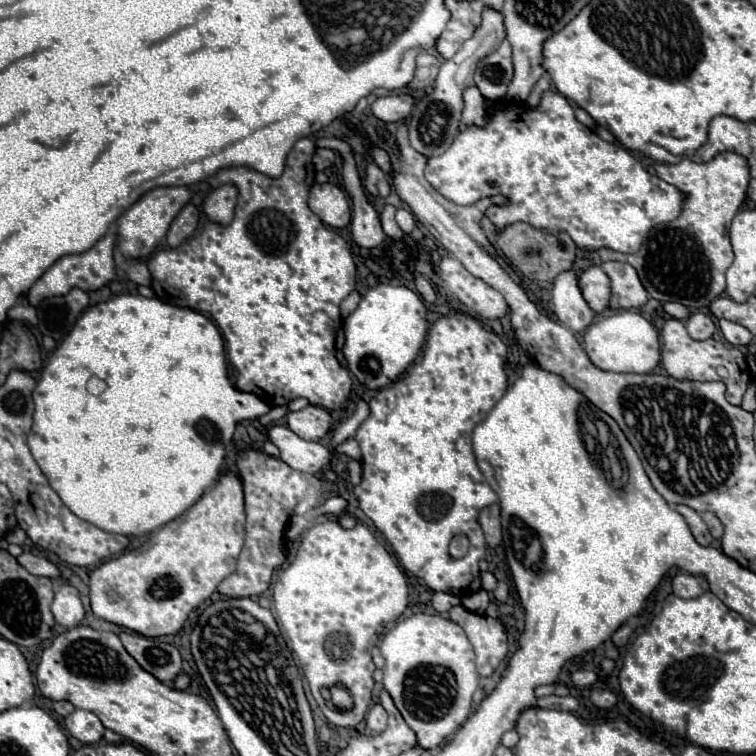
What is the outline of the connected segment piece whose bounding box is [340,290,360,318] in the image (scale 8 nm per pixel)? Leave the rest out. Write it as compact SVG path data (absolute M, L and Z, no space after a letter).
M352 290L352 292L350 292L350 296L348 296L348 298L342 302L342 306L340 306L340 308L342 308L342 316L346 318L348 314L352 314L352 312L356 310L358 302L360 302L360 294L358 294L356 290Z

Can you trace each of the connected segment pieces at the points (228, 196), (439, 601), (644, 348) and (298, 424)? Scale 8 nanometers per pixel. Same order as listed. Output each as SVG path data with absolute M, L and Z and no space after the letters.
M232 184L216 188L204 202L206 218L210 222L222 222L222 226L226 226L226 222L230 222L230 218L234 218L236 198L238 198L238 190Z
M434 592L432 596L432 606L436 612L440 614L446 614L452 606L458 606L460 604L460 598L454 596L454 594L446 594L446 592Z
M634 310L608 314L586 328L584 350L592 364L608 372L638 372L648 374L660 362L660 340L656 328Z
M308 404L298 412L288 412L288 428L304 440L312 442L322 440L328 434L330 424L332 424L330 414L320 406Z

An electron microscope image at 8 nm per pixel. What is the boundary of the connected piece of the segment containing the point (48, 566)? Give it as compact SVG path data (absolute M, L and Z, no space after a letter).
M24 552L24 554L20 554L16 560L18 560L18 564L24 566L30 574L48 576L48 578L58 578L58 576L60 576L58 568L56 568L52 562L48 562L44 556L34 556L34 554L30 554L30 552Z

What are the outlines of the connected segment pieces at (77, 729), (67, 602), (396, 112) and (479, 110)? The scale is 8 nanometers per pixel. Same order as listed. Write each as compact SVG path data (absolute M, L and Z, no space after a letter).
M74 710L70 716L66 716L64 726L74 738L78 738L84 744L100 742L106 730L100 718L88 710Z
M62 584L52 602L52 614L56 622L64 628L74 628L84 620L84 606L80 602L80 594L74 586Z
M408 92L378 98L372 104L372 114L382 122L402 122L412 112L414 98Z
M476 86L468 88L464 92L464 112L462 112L462 120L464 124L484 124L484 98L480 94L480 90Z

